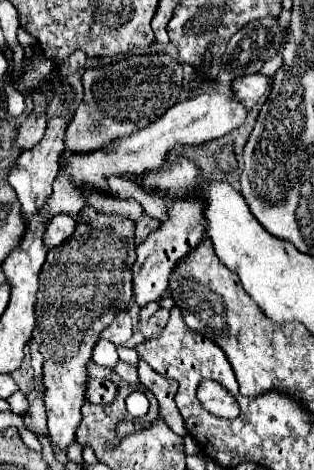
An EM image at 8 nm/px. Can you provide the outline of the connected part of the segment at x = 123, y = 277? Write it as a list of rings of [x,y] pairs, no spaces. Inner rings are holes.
[[[85,207],[77,213],[75,233],[51,249],[41,267],[33,339],[43,355],[49,435],[61,449],[75,441],[81,405],[87,401],[87,363],[99,333],[133,297],[131,267],[135,257],[135,221]]]

